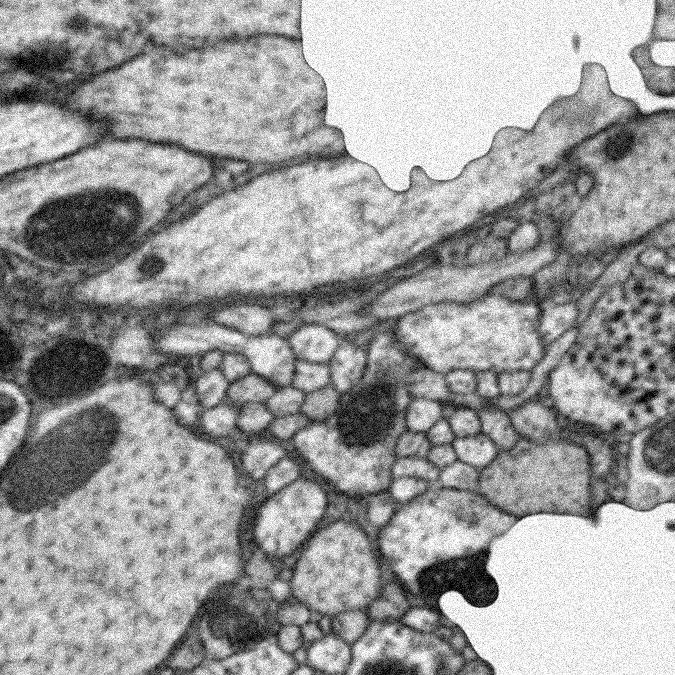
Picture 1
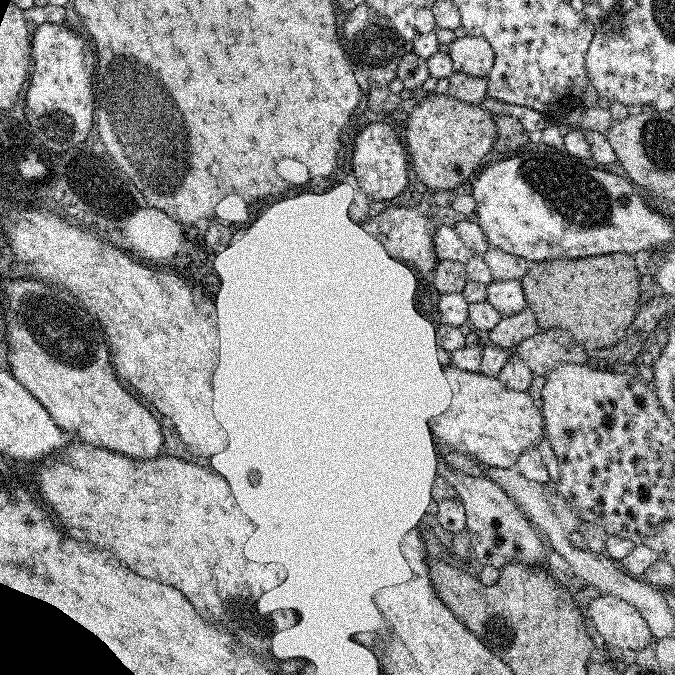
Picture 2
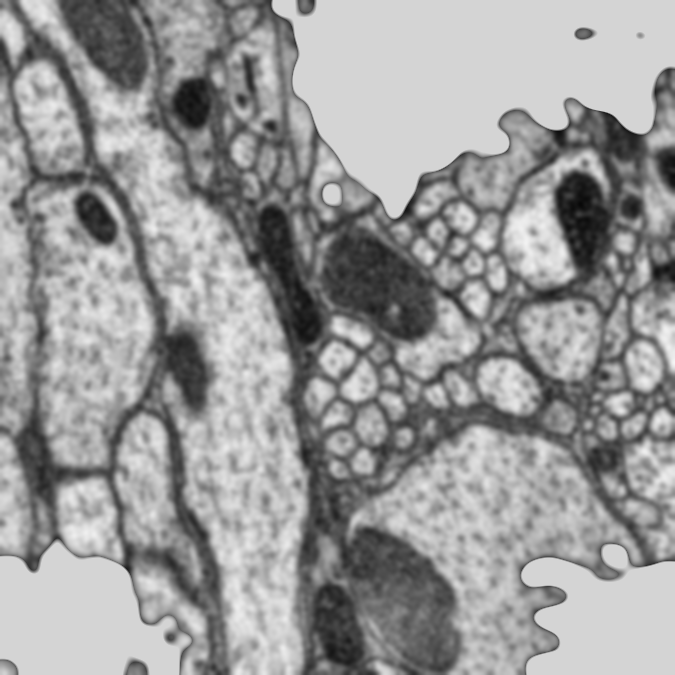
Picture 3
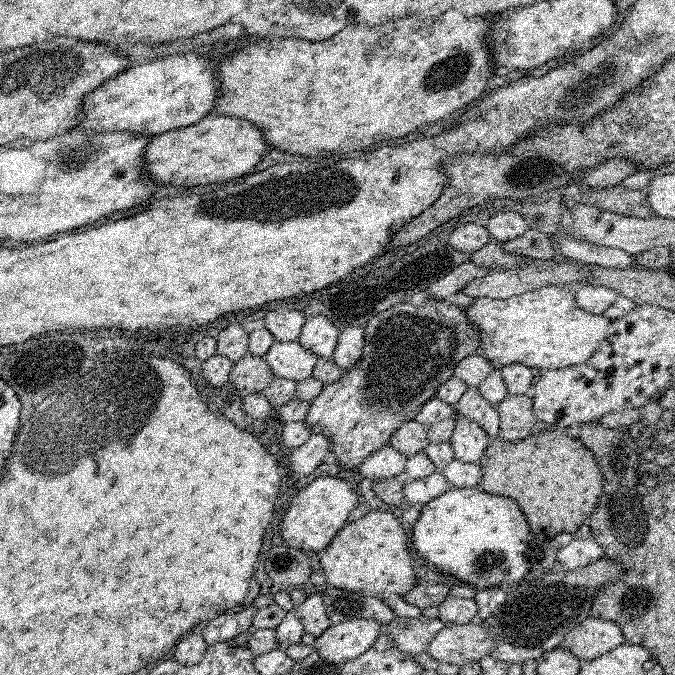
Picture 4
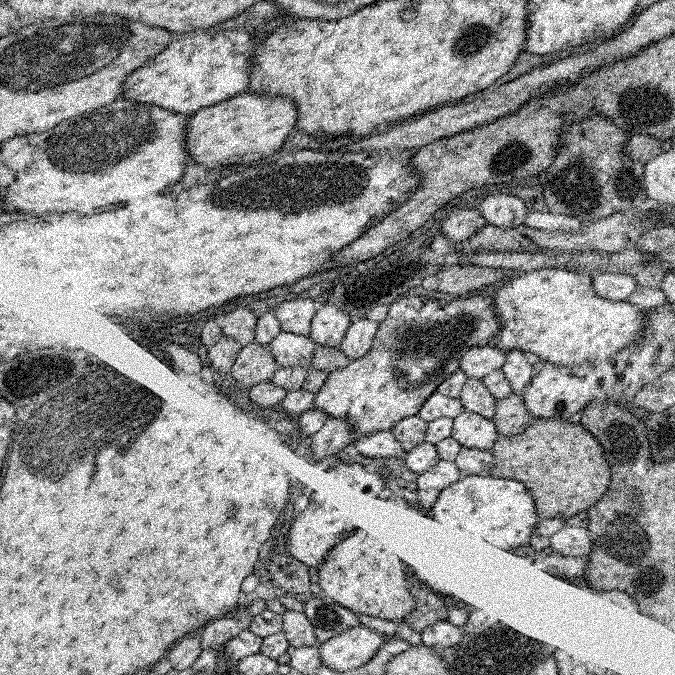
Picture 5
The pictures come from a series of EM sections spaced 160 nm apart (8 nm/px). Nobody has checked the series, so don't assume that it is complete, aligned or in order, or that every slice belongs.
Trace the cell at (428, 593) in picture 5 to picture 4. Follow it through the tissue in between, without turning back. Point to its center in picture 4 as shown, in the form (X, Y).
(431, 588)

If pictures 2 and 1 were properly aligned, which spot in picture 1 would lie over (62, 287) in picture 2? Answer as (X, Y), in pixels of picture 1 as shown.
(69, 261)

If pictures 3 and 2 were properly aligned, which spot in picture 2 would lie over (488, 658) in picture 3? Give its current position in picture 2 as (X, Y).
(145, 40)

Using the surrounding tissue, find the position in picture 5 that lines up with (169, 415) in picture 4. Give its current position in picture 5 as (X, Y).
(164, 423)

